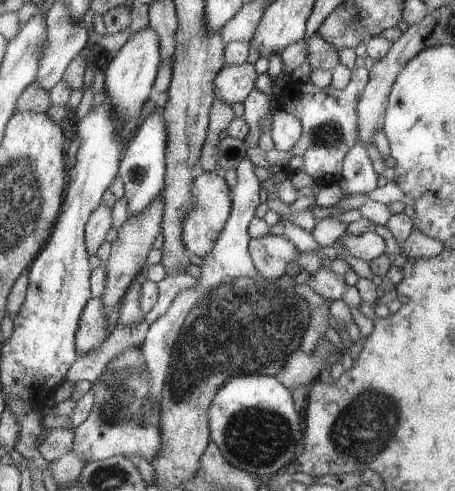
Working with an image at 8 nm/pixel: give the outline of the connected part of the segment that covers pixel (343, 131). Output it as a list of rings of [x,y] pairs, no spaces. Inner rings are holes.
[[[364,66],[356,67],[352,71],[350,81],[343,90],[337,90],[332,86],[322,89],[300,81],[288,85],[282,91],[280,108],[301,121],[303,127],[301,138],[287,152],[278,151],[276,148],[264,152],[259,146],[246,149],[246,156],[252,160],[252,163],[266,169],[280,165],[288,174],[304,171],[319,184],[336,182],[342,173],[343,161],[348,159],[348,153],[357,140],[358,105],[370,78],[370,72]]]

